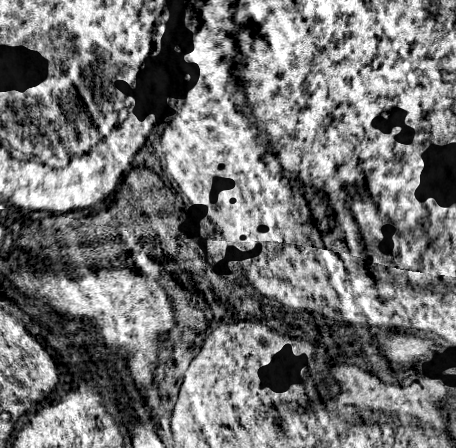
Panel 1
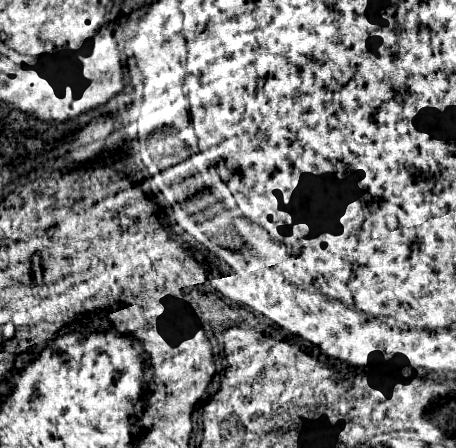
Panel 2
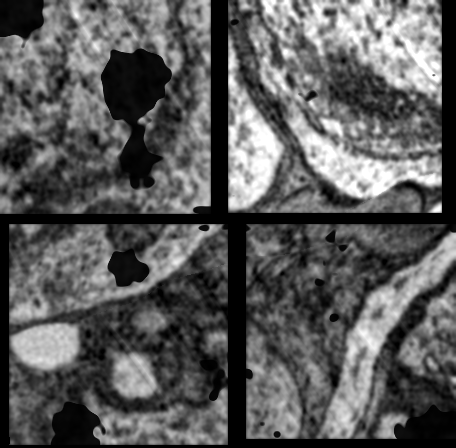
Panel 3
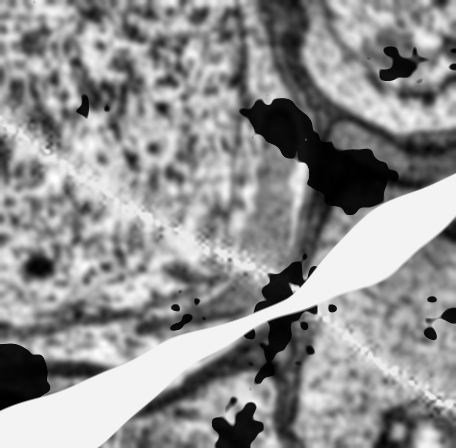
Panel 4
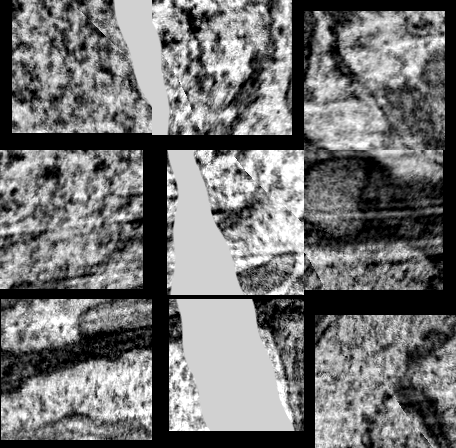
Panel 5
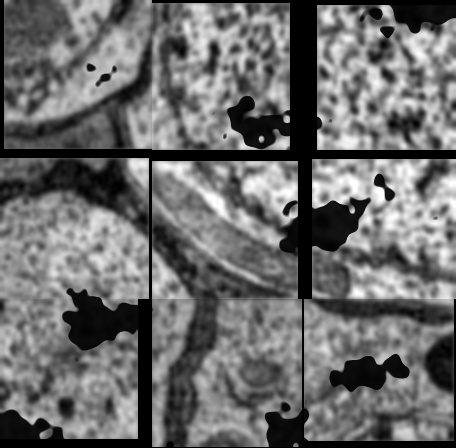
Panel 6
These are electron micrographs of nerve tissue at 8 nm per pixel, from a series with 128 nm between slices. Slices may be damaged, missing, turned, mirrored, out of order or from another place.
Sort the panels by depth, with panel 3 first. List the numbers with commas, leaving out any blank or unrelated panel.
3, 1, 5, 6, 4, 2

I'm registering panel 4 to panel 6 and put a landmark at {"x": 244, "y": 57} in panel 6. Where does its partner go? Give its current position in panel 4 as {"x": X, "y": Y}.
{"x": 156, "y": 94}

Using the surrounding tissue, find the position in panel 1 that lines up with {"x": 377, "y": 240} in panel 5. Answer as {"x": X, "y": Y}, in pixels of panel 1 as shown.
{"x": 49, "y": 236}

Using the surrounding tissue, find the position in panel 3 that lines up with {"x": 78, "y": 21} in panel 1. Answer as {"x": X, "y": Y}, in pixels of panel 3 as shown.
{"x": 353, "y": 28}

